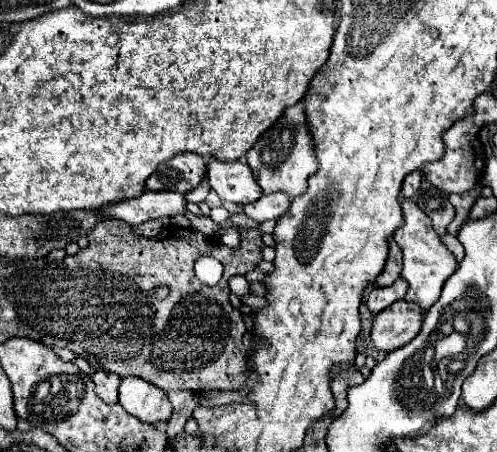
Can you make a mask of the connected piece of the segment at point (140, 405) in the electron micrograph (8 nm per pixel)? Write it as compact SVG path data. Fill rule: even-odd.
M137 376L121 378L119 404L135 418L149 424L157 420L169 420L173 410L167 400L167 394L161 392L161 388L153 388L153 384L137 380Z

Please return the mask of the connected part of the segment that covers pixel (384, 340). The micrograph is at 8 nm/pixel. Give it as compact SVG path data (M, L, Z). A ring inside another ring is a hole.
M397 300L393 306L385 308L373 318L371 340L377 350L391 352L399 346L405 346L421 330L423 312L417 304L407 300Z

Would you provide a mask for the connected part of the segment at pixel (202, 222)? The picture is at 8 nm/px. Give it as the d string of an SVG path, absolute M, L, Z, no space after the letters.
M186 211L184 216L190 221L193 229L211 237L215 236L220 229L233 227L233 224L229 220L222 223L215 223L209 217L196 216L190 211Z

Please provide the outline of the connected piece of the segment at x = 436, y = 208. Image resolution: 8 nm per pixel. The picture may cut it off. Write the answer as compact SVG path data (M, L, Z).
M423 182L419 192L413 196L413 202L433 220L433 228L439 236L447 234L447 226L455 216L455 208L451 206L447 192L433 188L429 182Z

